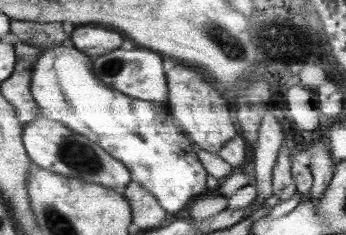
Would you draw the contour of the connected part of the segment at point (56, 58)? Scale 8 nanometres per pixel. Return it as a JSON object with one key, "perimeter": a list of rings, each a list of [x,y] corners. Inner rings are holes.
{"perimeter":[[[69,42],[62,46],[40,47],[40,50],[42,56],[35,64],[30,92],[42,116],[62,122],[62,125],[96,143],[114,159],[122,162],[130,170],[132,181],[150,191],[168,213],[180,216],[196,199],[210,190],[206,186],[209,173],[198,158],[198,147],[183,135],[177,120],[170,114],[168,101],[144,101],[108,87],[92,74],[92,59]]]}

